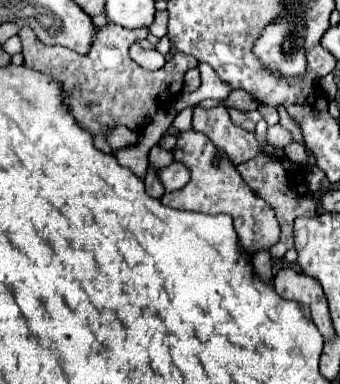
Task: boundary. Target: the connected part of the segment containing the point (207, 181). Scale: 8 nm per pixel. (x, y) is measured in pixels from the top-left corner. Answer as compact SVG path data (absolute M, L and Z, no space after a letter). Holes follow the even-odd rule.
M195 130L181 132L177 136L177 146L173 154L175 154L175 160L183 162L191 170L191 182L179 192L165 194L161 198L165 206L203 212L203 214L229 214L233 218L233 226L239 236L239 242L243 250L247 250L249 254L257 250L269 250L279 240L279 224L277 224L273 208L263 198L255 196L249 190L249 186L243 182L243 178L235 170L235 164L219 148L215 148L205 134ZM213 158L219 158L221 162L215 166Z

